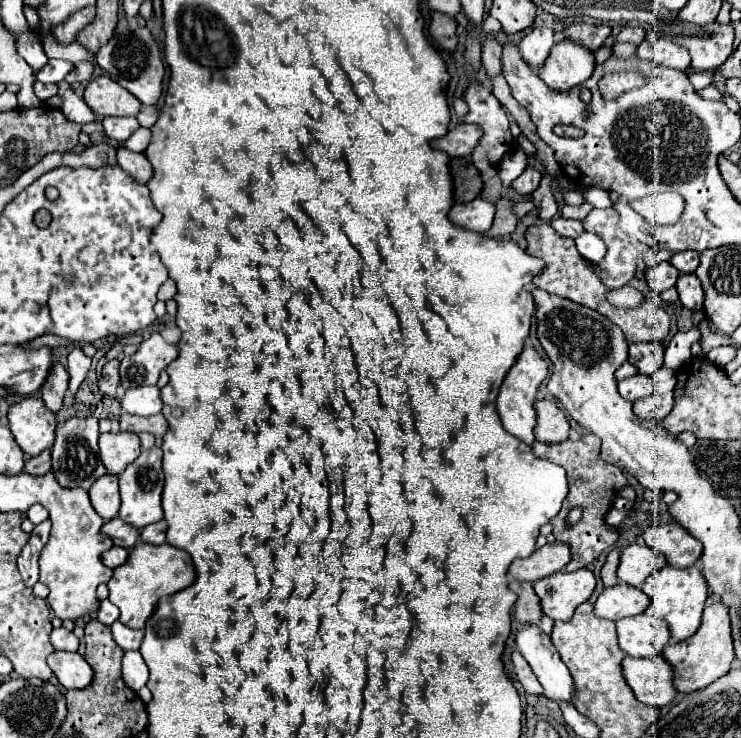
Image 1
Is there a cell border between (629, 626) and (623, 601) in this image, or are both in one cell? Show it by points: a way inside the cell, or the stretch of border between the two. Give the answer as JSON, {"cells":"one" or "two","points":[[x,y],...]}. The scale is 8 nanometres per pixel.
{"cells":"two","points":[[615,622],[619,621],[620,619],[624,619],[624,617],[631,617],[639,615],[640,613],[644,613]]}

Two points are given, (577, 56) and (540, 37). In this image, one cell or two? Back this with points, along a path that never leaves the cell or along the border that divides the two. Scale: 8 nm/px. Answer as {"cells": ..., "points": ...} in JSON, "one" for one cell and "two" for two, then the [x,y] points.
{"cells":"two","points":[[537,70],[544,66],[557,39]]}

